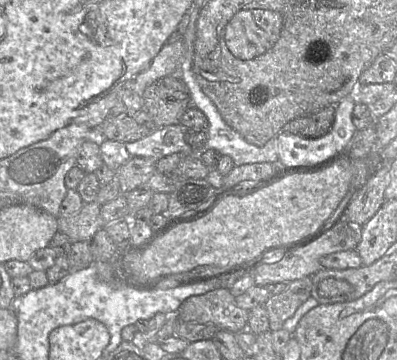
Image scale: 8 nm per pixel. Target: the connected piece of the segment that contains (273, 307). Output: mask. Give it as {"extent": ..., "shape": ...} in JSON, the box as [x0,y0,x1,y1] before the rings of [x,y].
{"extent":[265,277,312,331],"shape":[[[303,277],[289,283],[286,290],[279,294],[271,295],[265,303],[268,313],[270,331],[283,328],[284,322],[290,318],[297,308],[311,296],[312,280],[311,277]]]}

